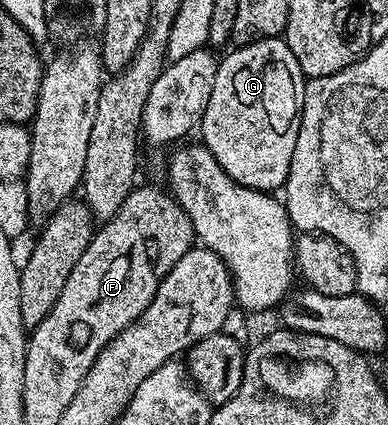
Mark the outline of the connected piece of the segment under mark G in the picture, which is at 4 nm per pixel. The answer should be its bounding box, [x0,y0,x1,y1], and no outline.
[198,37,306,191]

